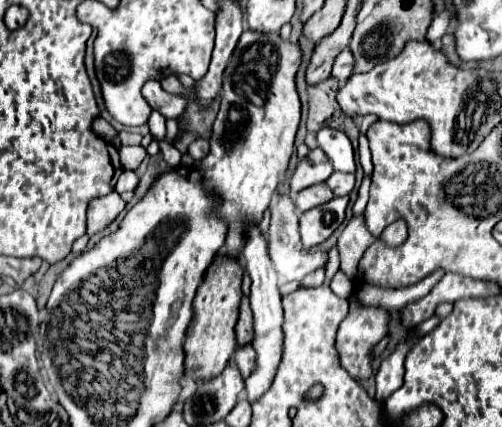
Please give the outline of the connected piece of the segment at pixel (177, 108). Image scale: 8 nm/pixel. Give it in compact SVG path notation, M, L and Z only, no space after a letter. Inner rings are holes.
M147 81L145 87L143 87L143 95L155 111L159 111L165 117L175 117L177 119L185 111L185 107L189 105L189 101L193 97L193 91L191 91L189 97L169 95L161 89L161 85L157 81Z

